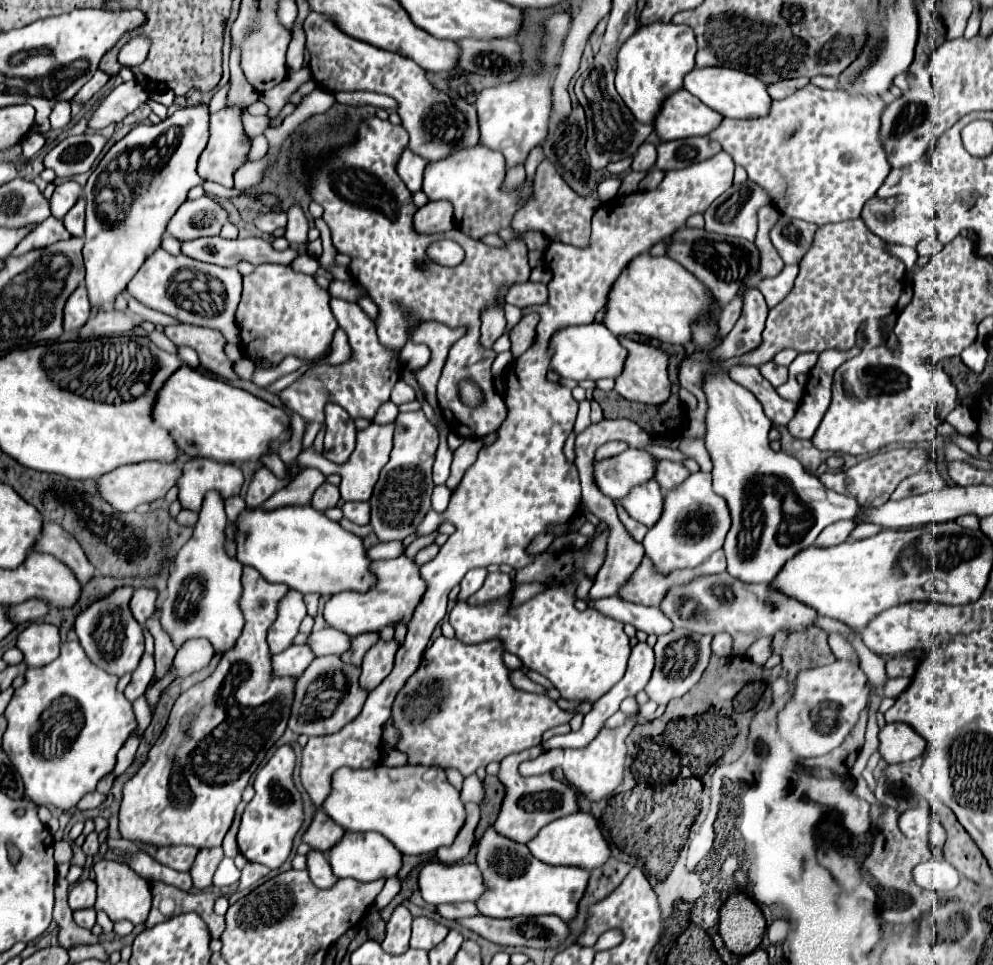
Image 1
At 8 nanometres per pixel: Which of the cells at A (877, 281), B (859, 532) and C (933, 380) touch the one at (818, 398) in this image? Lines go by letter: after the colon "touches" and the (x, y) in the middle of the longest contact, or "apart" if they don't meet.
A: touches (837, 349)
B: apart
C: touches (831, 391)

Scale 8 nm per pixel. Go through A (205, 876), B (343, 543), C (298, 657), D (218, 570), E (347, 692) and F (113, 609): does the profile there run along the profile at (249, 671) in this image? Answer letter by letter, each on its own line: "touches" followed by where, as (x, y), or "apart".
A: touches (209, 847)
B: touches (265, 578)
C: touches (279, 676)
D: touches (240, 610)
E: touches (291, 704)
F: apart

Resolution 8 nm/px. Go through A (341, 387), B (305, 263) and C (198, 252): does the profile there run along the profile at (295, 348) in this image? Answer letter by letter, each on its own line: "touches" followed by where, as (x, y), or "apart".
A: touches (332, 313)
B: touches (301, 272)
C: touches (273, 263)

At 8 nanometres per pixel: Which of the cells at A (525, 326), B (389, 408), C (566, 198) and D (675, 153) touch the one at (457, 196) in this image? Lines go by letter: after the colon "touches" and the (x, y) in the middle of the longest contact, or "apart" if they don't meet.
A: apart
B: apart
C: touches (516, 211)
D: apart

